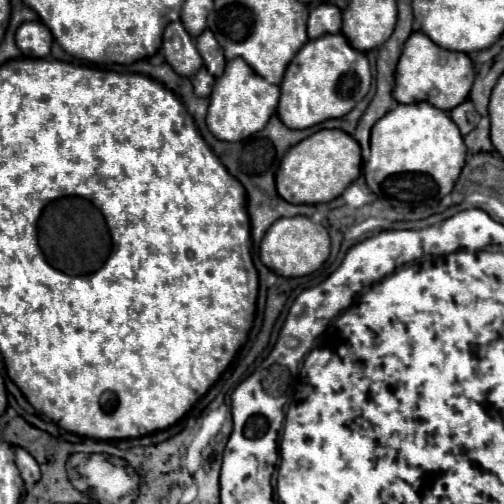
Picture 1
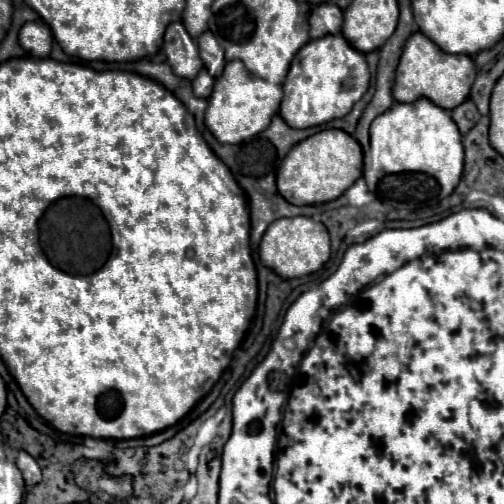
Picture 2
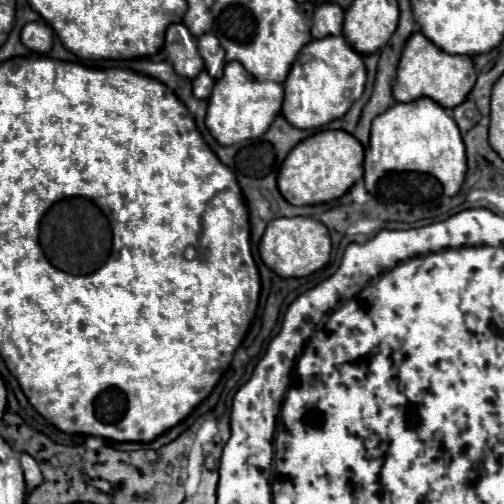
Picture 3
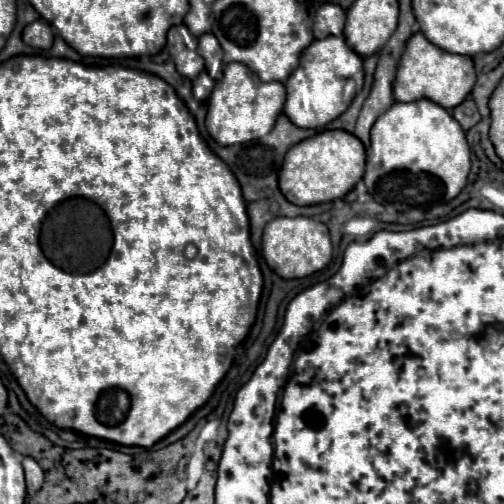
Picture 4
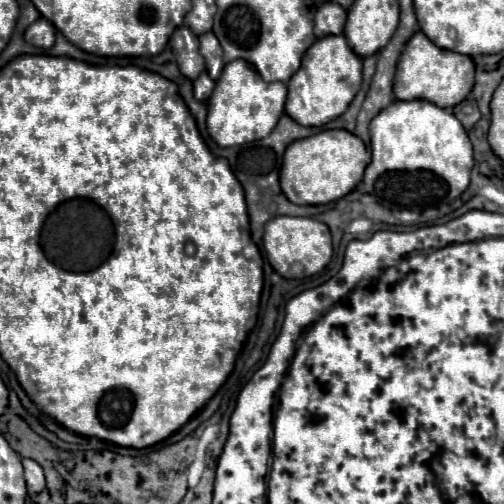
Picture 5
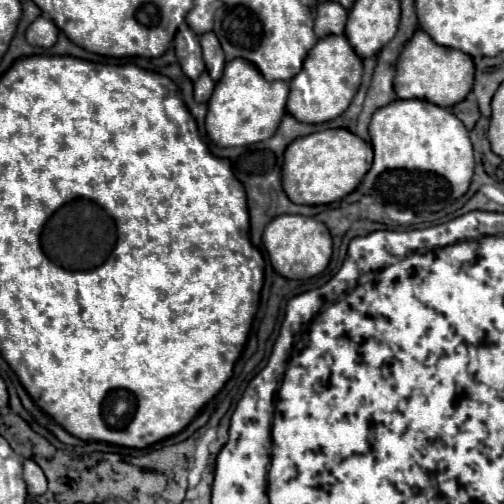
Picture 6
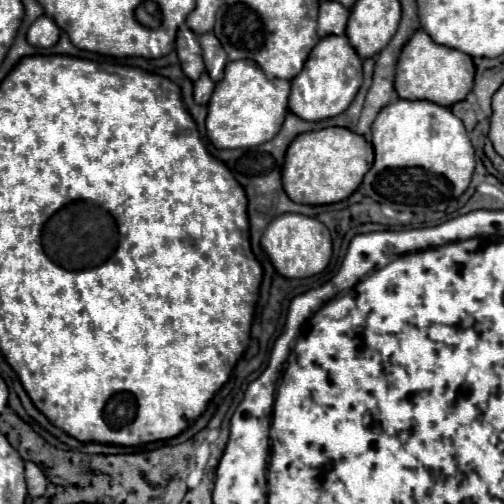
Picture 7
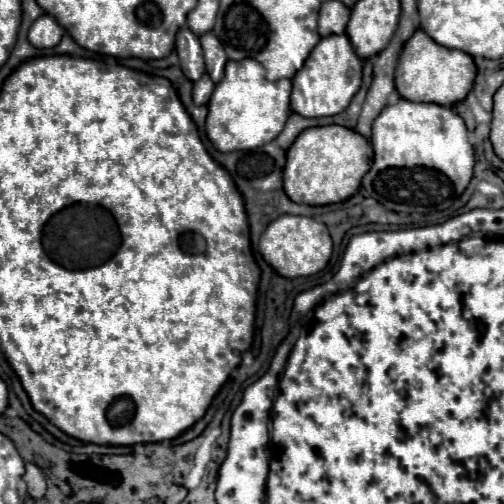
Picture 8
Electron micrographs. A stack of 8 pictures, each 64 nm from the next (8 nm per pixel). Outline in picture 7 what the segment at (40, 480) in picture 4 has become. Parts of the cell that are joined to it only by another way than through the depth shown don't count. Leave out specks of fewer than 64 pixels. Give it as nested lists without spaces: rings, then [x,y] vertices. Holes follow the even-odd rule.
[[[26,462],[26,484],[28,484],[28,494],[32,498],[38,498],[46,492],[46,476],[44,472],[34,464],[34,462]]]

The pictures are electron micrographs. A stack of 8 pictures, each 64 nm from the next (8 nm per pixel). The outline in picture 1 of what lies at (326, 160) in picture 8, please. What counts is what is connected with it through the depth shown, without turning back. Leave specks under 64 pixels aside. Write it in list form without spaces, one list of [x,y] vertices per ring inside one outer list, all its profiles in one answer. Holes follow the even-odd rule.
[[[318,130],[292,146],[280,162],[276,190],[290,204],[318,204],[338,198],[360,176],[360,146],[342,130]]]

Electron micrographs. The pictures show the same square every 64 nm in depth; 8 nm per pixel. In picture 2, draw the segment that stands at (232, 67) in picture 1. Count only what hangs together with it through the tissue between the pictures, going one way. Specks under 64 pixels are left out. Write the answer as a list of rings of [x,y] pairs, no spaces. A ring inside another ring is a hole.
[[[232,60],[226,64],[224,74],[216,78],[212,96],[208,98],[206,110],[208,130],[218,138],[218,142],[224,144],[244,142],[262,132],[270,124],[272,116],[278,112],[280,100],[282,88],[278,84],[268,84],[266,80],[252,76],[252,72],[248,72],[240,60]]]

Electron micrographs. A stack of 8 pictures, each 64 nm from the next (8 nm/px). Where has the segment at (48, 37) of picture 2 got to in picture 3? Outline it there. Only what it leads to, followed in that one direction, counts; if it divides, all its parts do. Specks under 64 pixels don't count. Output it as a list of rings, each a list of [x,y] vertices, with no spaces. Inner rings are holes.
[[[30,22],[22,28],[22,44],[38,54],[46,54],[52,48],[52,40],[54,40],[54,32],[46,22]]]

